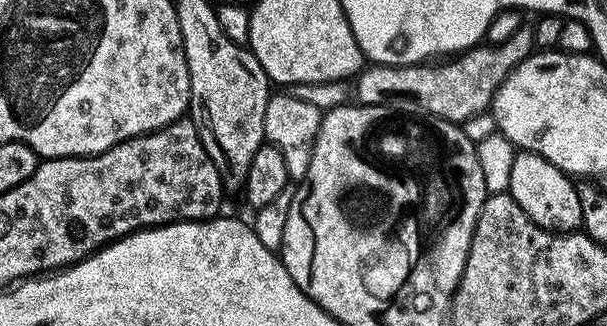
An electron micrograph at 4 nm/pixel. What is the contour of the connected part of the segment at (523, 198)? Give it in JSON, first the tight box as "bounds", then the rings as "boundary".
{"bounds":[508,153,583,234],"boundary":[[[515,153],[511,162],[510,187],[508,193],[528,212],[528,216],[540,228],[556,234],[569,234],[583,225],[582,195],[574,187],[575,179],[565,174],[556,164],[544,160],[538,154]]]}

